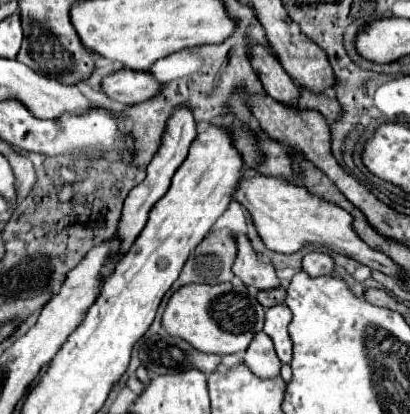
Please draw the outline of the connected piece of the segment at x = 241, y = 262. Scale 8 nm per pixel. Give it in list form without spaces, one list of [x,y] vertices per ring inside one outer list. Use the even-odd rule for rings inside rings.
[[[236,234],[238,240],[238,256],[234,262],[234,274],[252,290],[272,290],[280,286],[280,278],[272,262],[258,260],[250,240],[246,234]]]

